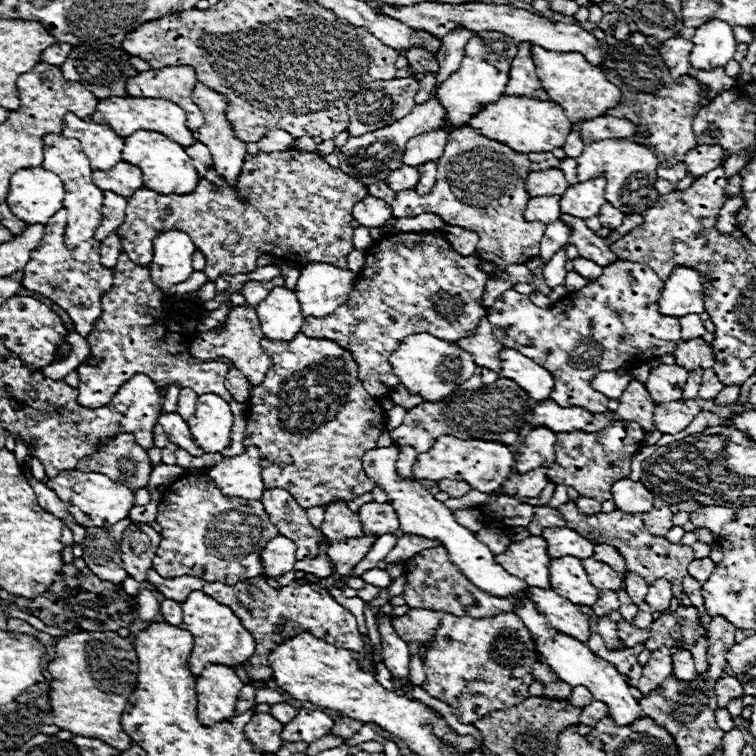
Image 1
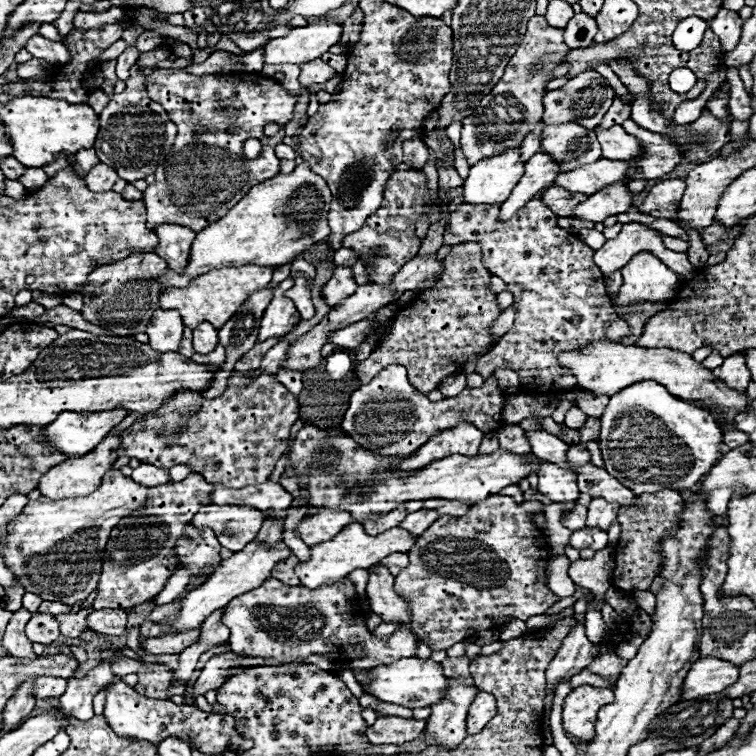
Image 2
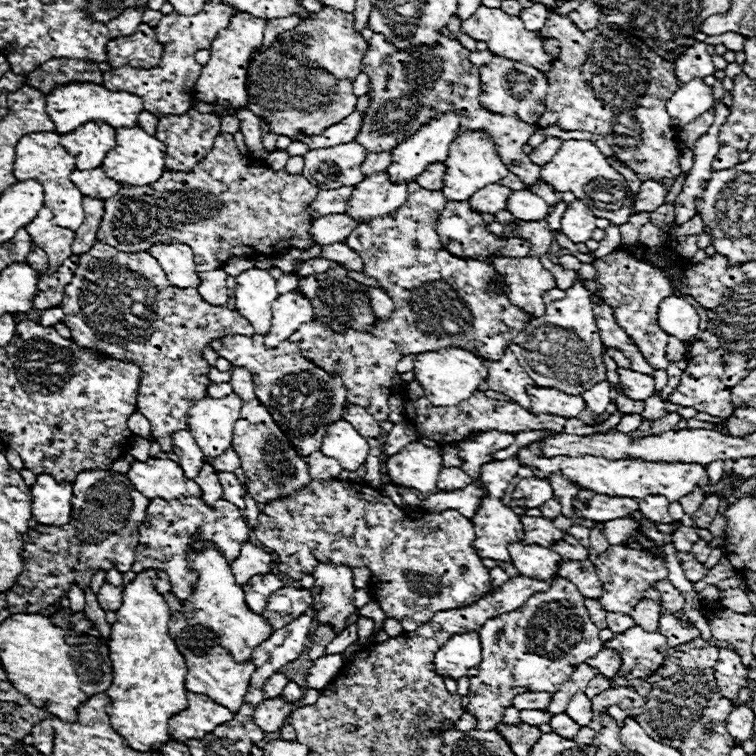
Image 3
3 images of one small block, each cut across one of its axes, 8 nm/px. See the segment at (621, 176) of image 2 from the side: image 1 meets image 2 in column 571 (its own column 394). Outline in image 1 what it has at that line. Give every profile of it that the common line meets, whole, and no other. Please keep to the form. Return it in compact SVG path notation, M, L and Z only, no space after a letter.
M402 166L394 172L390 172L390 176L386 178L386 184L392 188L392 190L412 190L416 188L420 180L420 172L418 168L408 168L408 166Z

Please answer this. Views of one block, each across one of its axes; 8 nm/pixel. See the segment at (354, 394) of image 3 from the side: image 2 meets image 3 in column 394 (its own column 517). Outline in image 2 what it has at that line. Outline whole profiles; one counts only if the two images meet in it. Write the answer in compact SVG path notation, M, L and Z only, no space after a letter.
M538 196L527 202L524 210L516 212L510 220L498 220L500 206L486 208L482 204L482 208L474 208L474 204L460 204L450 214L450 230L444 232L444 244L480 244L482 262L506 282L506 290L514 296L514 326L500 338L492 352L478 358L476 372L490 378L500 366L512 368L518 372L522 386L552 388L536 390L536 396L556 396L562 388L576 384L576 378L558 366L560 352L578 350L582 344L594 340L620 342L630 336L630 326L614 312L604 276L594 264L594 250L560 228L558 216Z

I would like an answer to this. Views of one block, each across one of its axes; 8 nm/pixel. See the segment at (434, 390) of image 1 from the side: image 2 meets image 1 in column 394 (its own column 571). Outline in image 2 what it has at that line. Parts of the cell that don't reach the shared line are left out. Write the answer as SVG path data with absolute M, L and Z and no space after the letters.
M590 342L574 352L562 352L558 358L562 368L570 368L570 374L576 376L578 388L592 392L596 396L612 396L622 388L640 382L640 380L656 380L670 394L686 400L686 402L702 402L704 408L716 408L718 424L734 426L734 416L738 412L746 412L750 406L750 398L746 392L738 392L734 388L726 388L712 370L704 368L700 362L694 362L690 354L670 350L670 348L642 348L642 346L626 346L620 342Z

